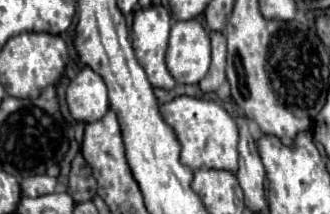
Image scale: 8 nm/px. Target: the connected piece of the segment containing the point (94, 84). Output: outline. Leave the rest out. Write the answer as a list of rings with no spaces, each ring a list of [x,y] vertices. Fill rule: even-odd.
[[[83,67],[67,87],[67,105],[75,121],[93,123],[109,111],[105,81],[91,69]]]

